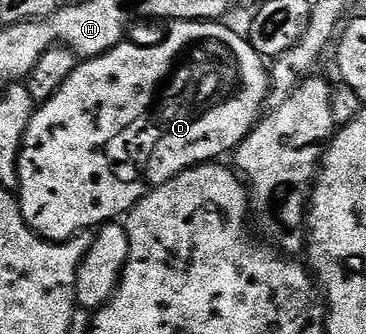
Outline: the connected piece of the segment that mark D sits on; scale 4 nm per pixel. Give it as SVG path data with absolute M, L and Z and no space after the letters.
M220 20L210 22L172 22L169 25L168 35L161 42L153 46L135 46L131 40L125 40L112 50L100 54L97 58L83 59L73 72L50 96L50 100L39 103L38 109L33 113L30 124L26 128L24 144L20 148L20 184L18 187L18 201L20 211L35 234L39 234L48 242L64 242L68 238L75 238L77 234L99 228L105 222L119 219L127 215L128 211L140 199L145 198L150 190L166 184L174 176L192 166L211 163L220 160L224 153L235 151L240 142L261 117L265 107L268 91L270 89L270 70L265 59L248 42L243 33L235 34L225 23Z

